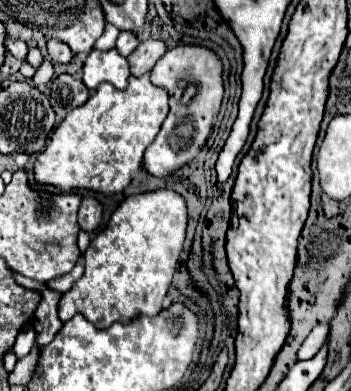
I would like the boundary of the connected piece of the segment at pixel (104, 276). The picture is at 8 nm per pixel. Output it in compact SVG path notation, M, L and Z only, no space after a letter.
M157 190L125 198L121 206L111 214L107 226L95 238L91 238L91 244L83 254L85 272L63 294L59 302L59 320L67 322L79 312L95 328L103 330L115 322L129 324L139 316L157 316L157 312L161 312L161 302L167 294L171 278L177 270L177 260L185 242L185 228L187 228L187 206L177 192Z

